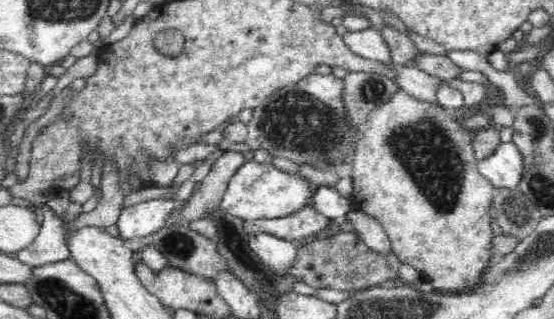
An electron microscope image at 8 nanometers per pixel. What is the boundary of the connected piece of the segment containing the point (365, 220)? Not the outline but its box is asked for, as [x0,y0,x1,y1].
[344,210,394,254]

